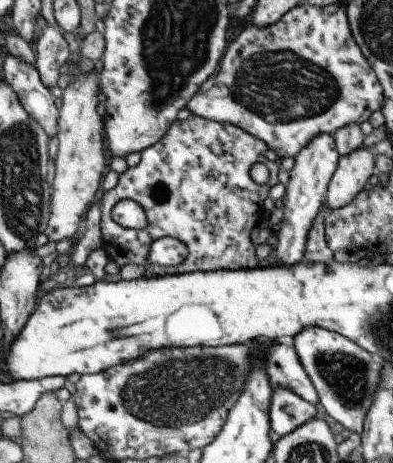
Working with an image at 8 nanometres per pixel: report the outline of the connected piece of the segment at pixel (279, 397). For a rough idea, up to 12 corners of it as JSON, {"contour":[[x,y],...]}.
{"contour":[[286,388],[272,390],[270,429],[282,437],[317,410]]}

